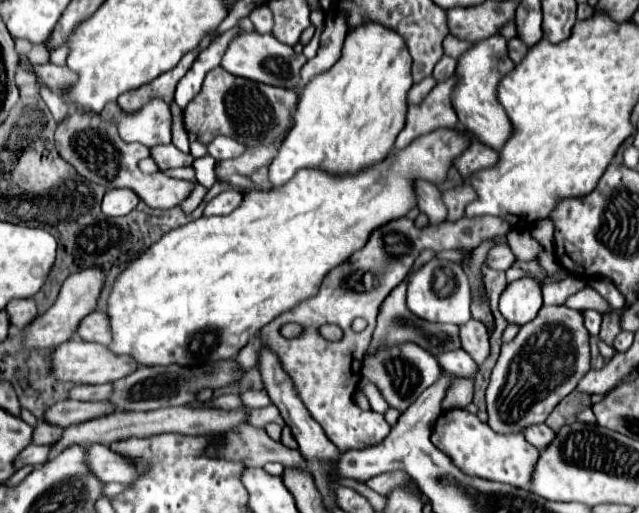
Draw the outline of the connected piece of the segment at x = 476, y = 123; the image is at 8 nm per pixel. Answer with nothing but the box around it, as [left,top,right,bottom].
[453,35,515,151]

